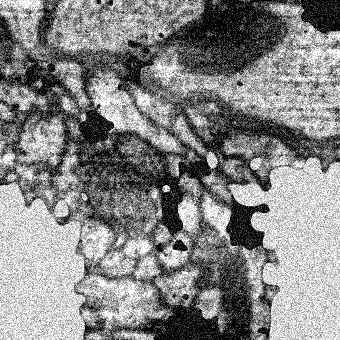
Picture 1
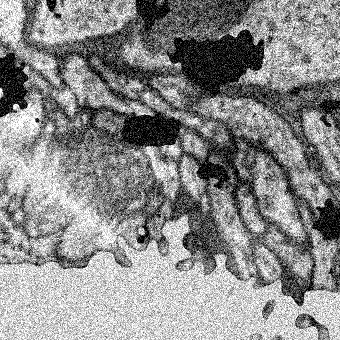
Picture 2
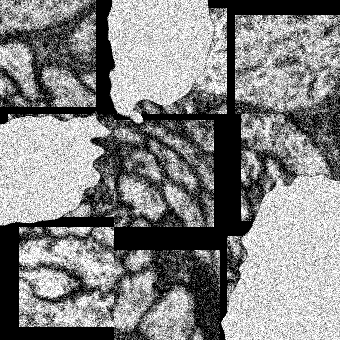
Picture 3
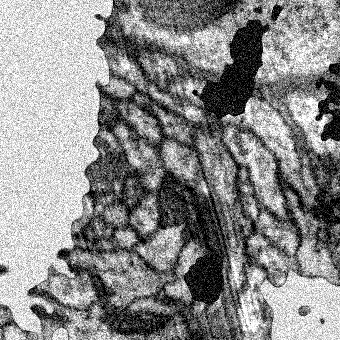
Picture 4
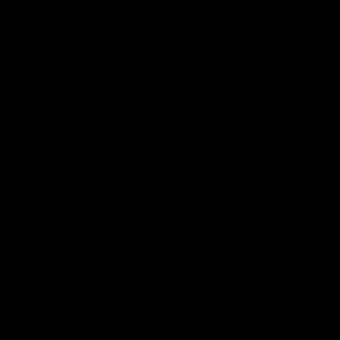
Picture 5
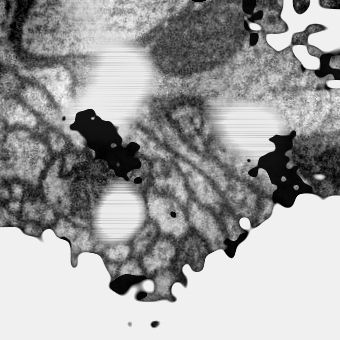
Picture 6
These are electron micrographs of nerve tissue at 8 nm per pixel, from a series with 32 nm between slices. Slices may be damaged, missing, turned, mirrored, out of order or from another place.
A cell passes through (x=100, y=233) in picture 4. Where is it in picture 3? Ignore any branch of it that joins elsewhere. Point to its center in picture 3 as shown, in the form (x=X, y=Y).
(x=105, y=233)

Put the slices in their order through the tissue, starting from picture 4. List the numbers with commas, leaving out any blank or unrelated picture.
4, 2, 1, 6, 3

